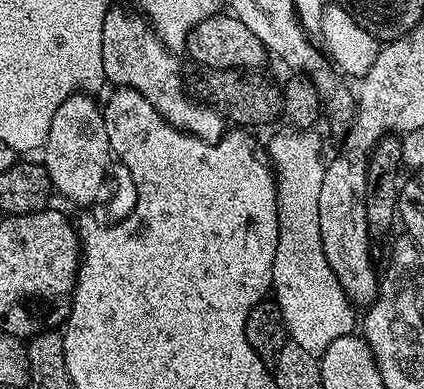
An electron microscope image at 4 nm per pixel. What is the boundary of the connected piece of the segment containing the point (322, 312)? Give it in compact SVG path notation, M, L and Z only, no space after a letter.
M283 140L274 155L283 159L283 176L281 172L279 241L271 271L273 300L283 315L290 343L322 354L337 338L350 336L357 328L353 301L341 286L338 272L327 261L321 242L319 199L325 160L316 151L303 152L303 144L291 144L291 140Z

